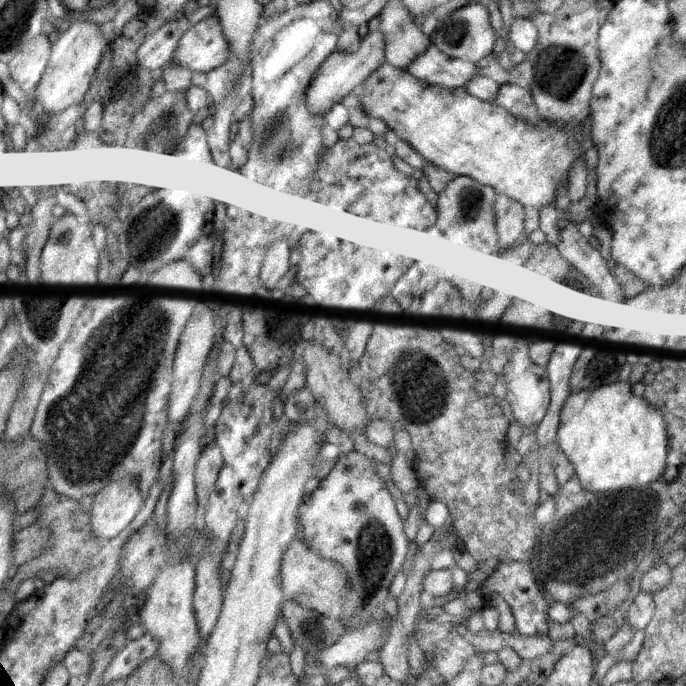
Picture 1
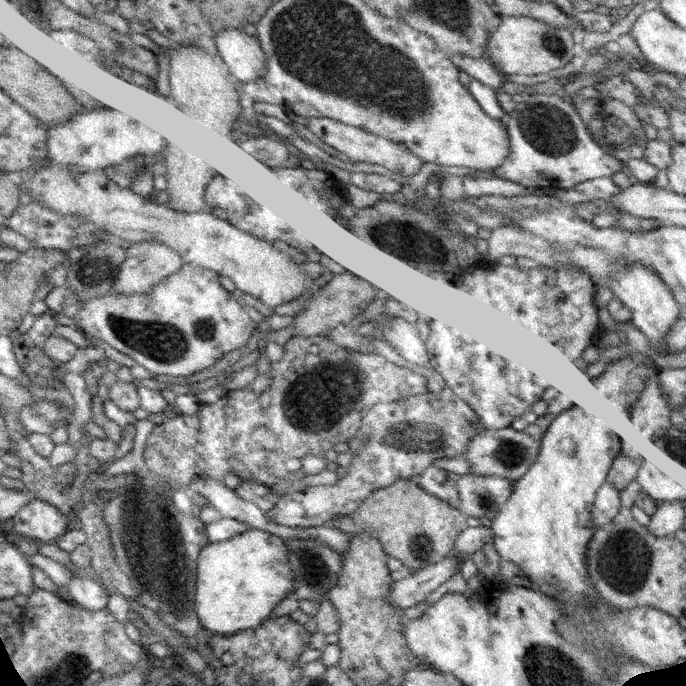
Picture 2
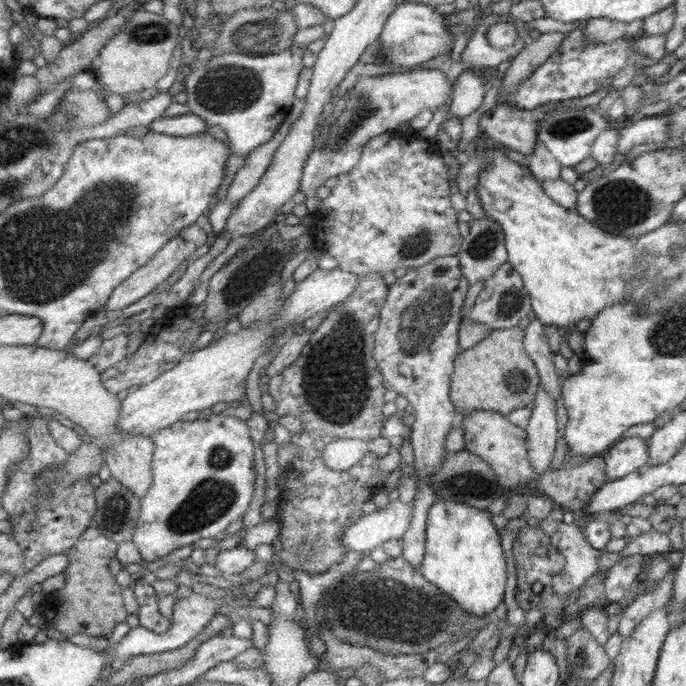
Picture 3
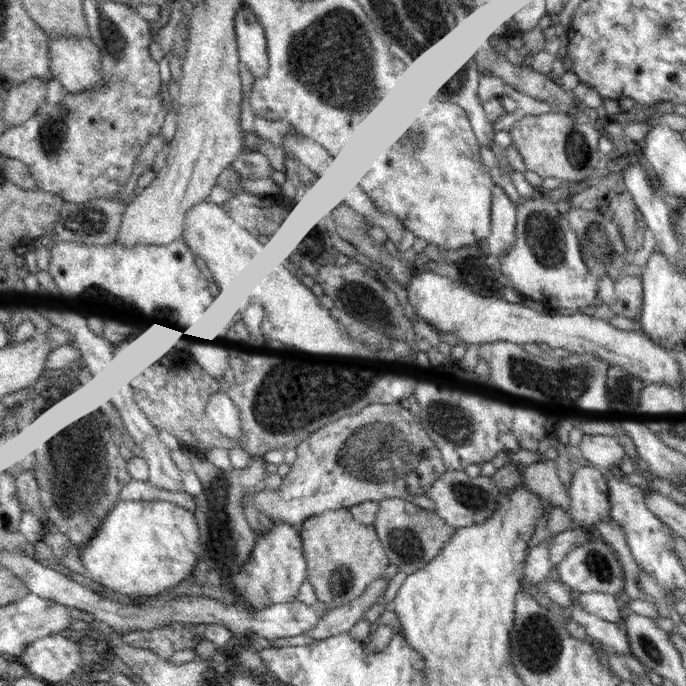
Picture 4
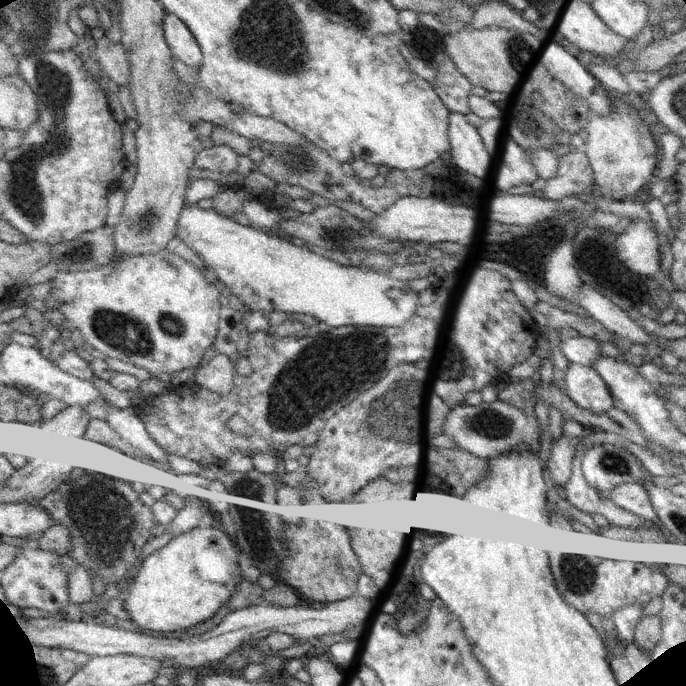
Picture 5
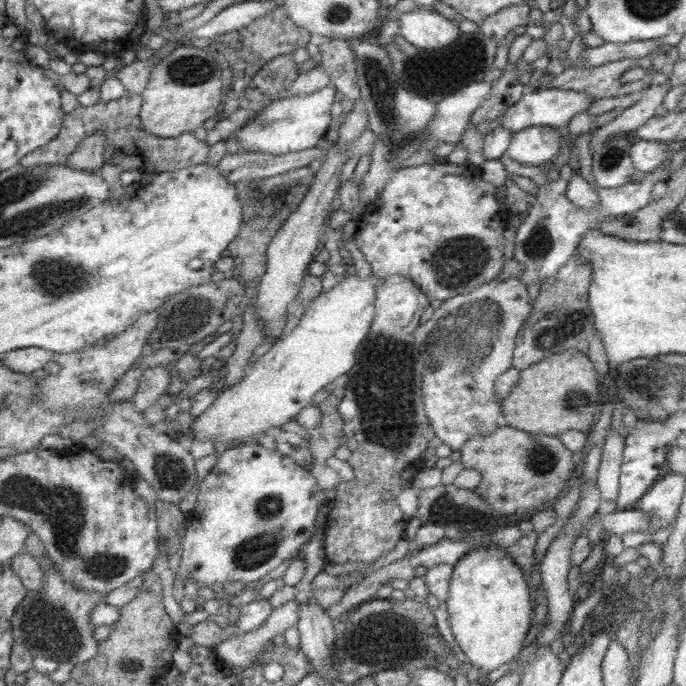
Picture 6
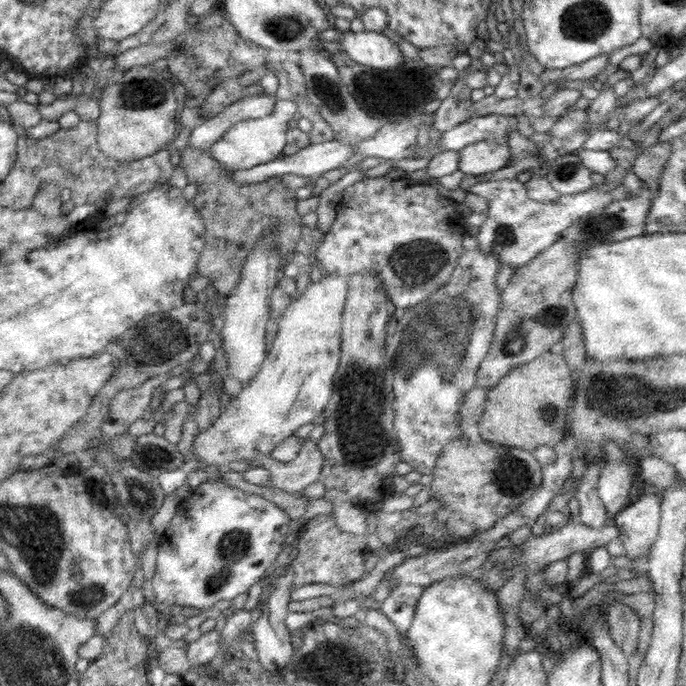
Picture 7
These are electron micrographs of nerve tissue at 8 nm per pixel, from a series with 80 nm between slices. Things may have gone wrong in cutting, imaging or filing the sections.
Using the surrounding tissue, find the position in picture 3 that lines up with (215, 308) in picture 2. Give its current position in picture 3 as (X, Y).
(205, 437)

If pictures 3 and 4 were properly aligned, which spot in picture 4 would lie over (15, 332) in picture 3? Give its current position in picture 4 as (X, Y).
(252, 58)

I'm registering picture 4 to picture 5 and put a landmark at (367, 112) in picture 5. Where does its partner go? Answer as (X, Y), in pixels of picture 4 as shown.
(422, 179)

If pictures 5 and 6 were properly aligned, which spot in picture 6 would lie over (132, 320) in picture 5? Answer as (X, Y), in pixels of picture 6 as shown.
(249, 533)

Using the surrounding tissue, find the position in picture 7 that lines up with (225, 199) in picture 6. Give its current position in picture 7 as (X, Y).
(190, 218)

